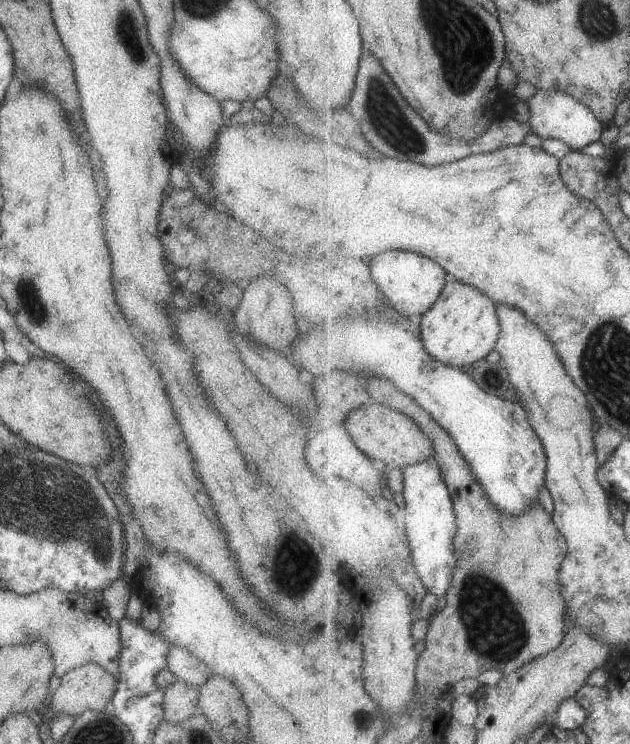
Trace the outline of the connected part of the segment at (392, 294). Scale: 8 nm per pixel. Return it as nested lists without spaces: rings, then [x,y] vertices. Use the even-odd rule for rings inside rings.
[[[387,250],[371,260],[373,278],[386,298],[387,306],[391,306],[400,315],[422,316],[433,308],[446,287],[446,268],[433,258],[405,250]]]

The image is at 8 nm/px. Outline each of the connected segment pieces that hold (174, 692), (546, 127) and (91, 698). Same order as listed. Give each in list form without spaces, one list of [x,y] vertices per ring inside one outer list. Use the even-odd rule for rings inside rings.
[[[177,679],[173,684],[164,689],[162,707],[164,719],[169,724],[185,722],[187,718],[198,713],[197,700],[198,688]]]
[[[538,90],[527,102],[530,112],[529,122],[533,133],[541,139],[556,138],[563,141],[573,151],[580,151],[591,142],[602,140],[603,122],[582,101],[575,96],[557,90]]]
[[[95,663],[82,664],[65,672],[60,683],[51,692],[51,701],[47,712],[53,715],[79,715],[83,711],[102,712],[105,704],[112,699],[116,687],[116,677],[105,672],[102,666]]]

